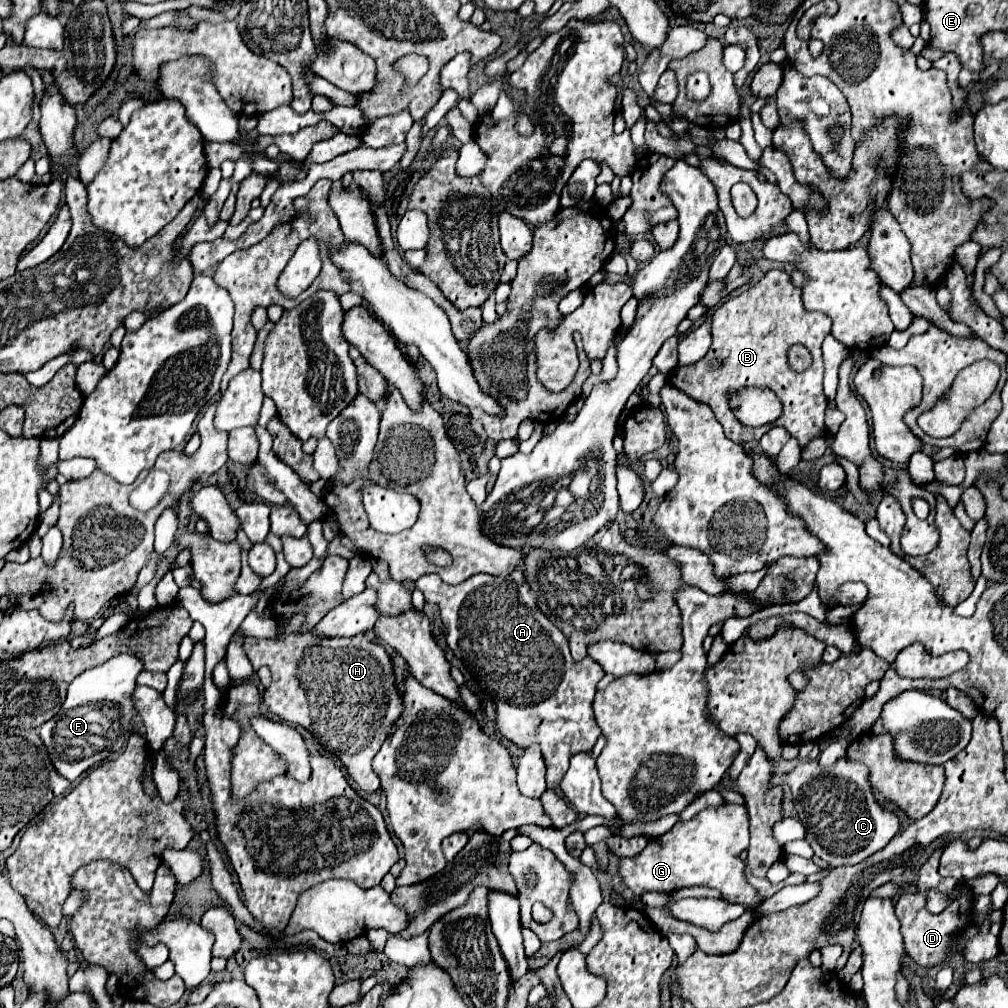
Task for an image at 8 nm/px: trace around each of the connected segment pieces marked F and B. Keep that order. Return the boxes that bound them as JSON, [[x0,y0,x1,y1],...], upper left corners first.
[[39,654,143,780],[667,270,831,448]]

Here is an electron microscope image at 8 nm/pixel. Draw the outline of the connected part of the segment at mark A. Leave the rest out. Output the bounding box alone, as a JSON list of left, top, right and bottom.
[417,574,605,786]

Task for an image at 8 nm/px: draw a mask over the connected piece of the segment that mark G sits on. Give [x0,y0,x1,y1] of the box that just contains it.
[617,804,761,910]

